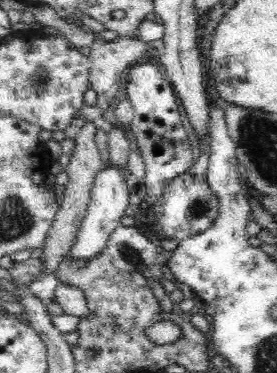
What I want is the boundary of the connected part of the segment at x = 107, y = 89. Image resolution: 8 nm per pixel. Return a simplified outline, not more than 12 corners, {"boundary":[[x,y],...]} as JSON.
{"boundary":[[131,36],[90,46],[90,88],[104,112],[123,72],[155,51]]}

